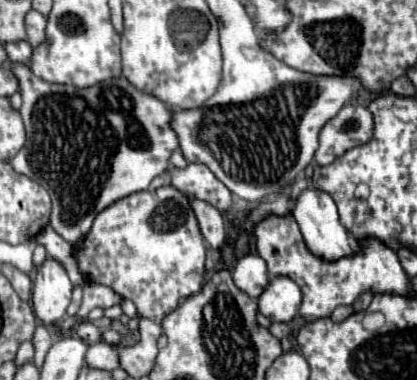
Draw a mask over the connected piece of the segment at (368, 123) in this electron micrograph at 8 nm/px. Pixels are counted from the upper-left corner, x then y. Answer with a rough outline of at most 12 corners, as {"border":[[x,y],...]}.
{"border":[[346,105],[320,131],[314,161],[330,165],[370,141],[374,123],[362,105]]}

